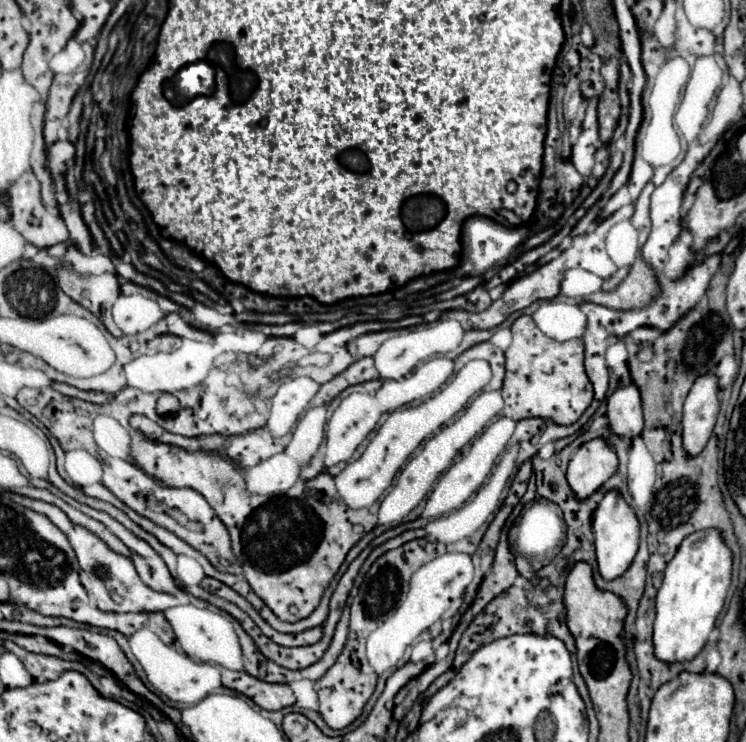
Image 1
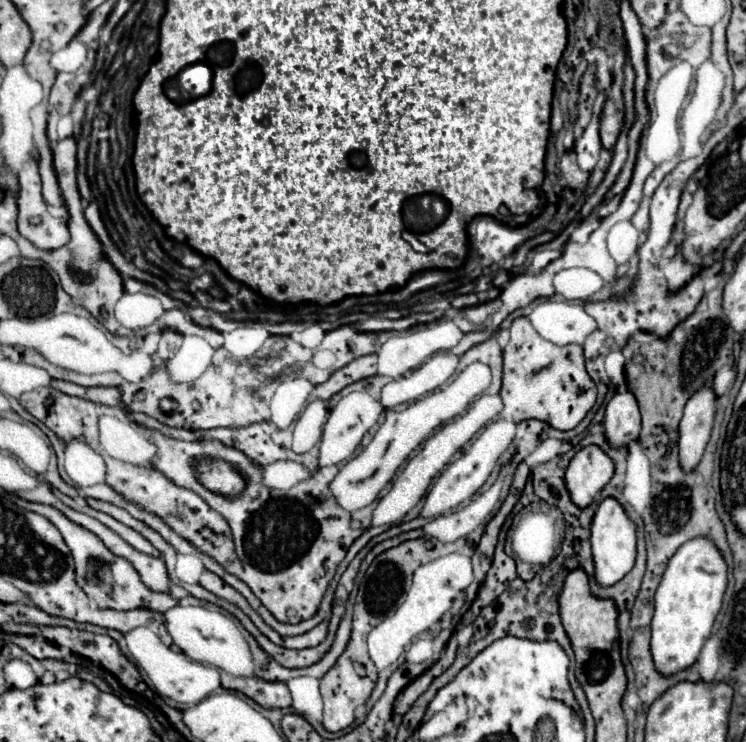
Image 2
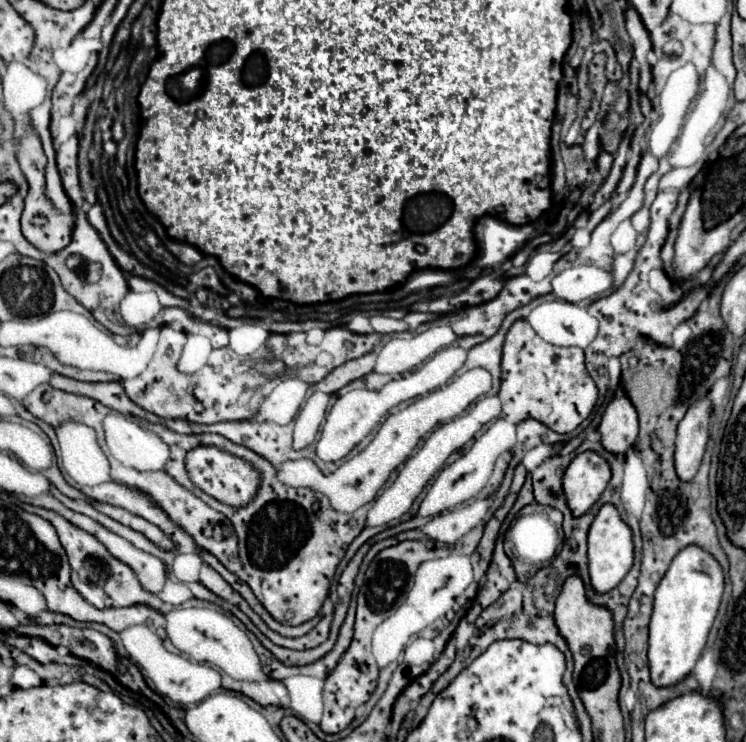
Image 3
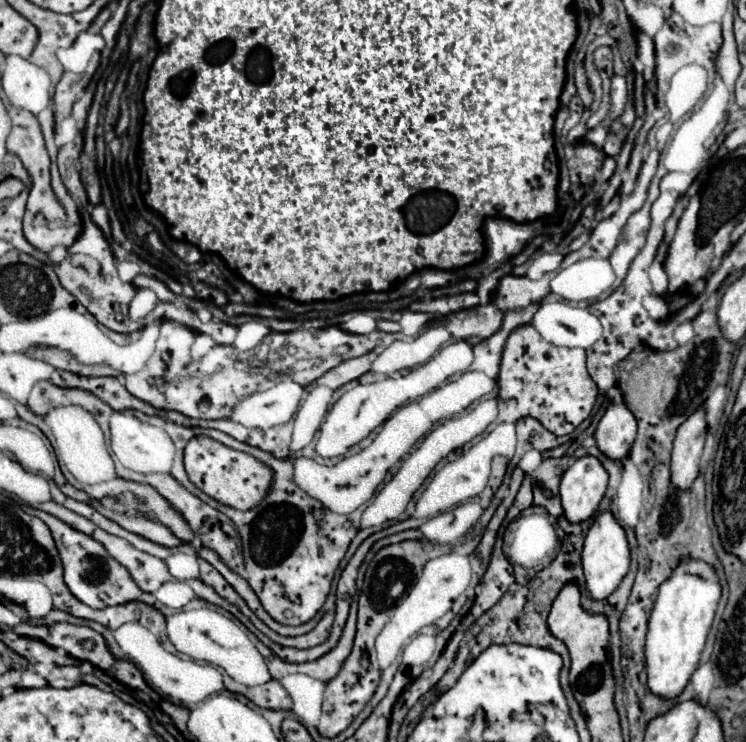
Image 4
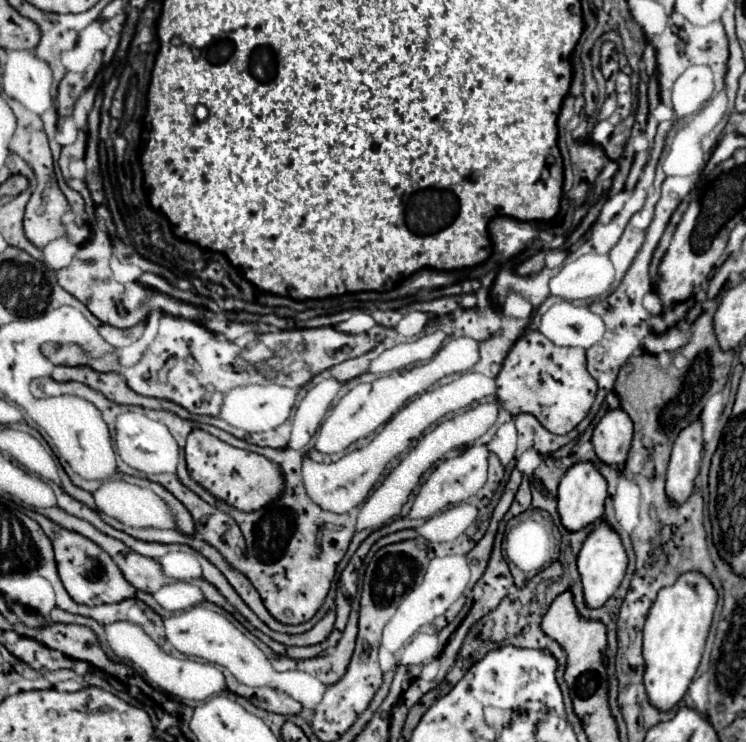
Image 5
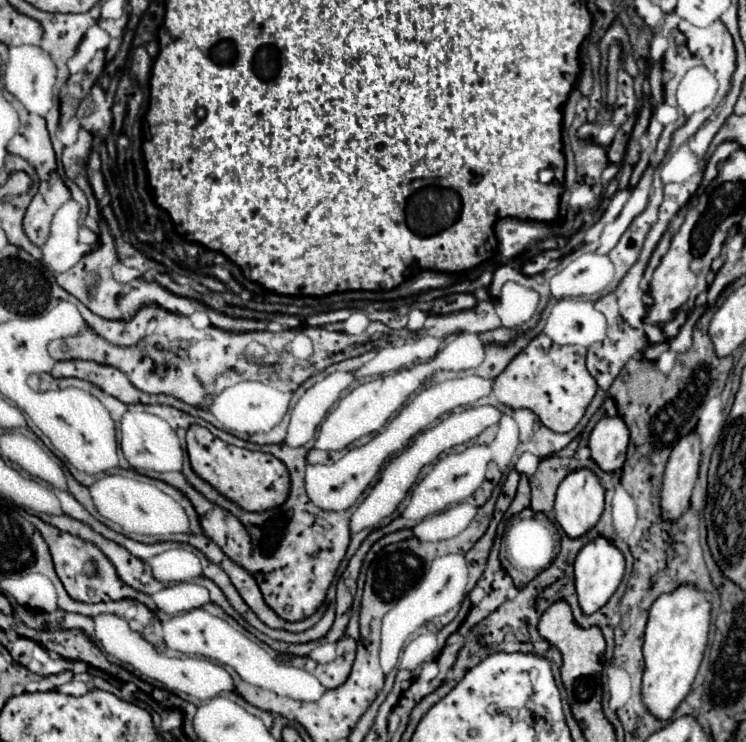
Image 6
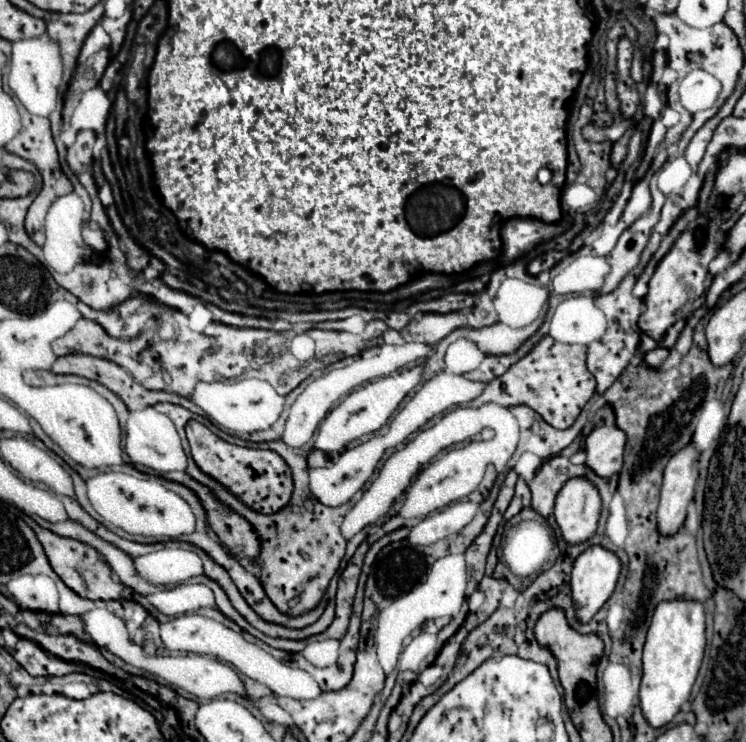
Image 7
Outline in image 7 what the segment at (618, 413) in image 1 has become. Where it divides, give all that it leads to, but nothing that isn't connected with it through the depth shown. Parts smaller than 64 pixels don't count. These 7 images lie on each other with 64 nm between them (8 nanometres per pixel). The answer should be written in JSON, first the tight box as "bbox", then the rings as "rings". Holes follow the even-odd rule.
{"bbox":[586,426,626,478],"rings":[[[598,426],[586,438],[586,466],[600,478],[612,478],[622,468],[622,454],[624,454],[626,436],[620,428],[612,426]]]}

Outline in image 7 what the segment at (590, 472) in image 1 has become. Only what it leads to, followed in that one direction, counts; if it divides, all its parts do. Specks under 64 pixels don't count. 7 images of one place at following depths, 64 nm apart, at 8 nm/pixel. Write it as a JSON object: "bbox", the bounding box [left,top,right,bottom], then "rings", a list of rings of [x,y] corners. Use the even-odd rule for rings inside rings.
{"bbox":[554,478,602,546],"rings":[[[586,478],[568,480],[568,484],[564,484],[556,496],[554,518],[570,546],[586,542],[594,536],[600,508],[602,500],[598,490]]]}

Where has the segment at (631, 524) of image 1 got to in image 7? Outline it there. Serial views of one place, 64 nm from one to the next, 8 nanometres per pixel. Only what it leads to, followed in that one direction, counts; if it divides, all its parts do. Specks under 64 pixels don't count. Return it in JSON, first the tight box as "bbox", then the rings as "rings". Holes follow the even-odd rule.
{"bbox":[570,546,622,622],"rings":[[[592,546],[576,558],[570,588],[572,588],[572,602],[576,608],[576,618],[580,622],[588,622],[604,606],[604,602],[612,596],[614,586],[620,576],[620,568],[622,568],[622,564],[620,564],[618,556],[610,550],[604,550],[602,546]]]}

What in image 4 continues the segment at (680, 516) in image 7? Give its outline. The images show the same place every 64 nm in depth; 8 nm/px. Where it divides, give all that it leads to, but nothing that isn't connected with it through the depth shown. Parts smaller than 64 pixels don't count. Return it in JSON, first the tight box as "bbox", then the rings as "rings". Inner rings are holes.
{"bbox":[670,408,706,490],"rings":[[[698,408],[680,428],[674,440],[672,464],[670,464],[670,482],[676,490],[690,490],[694,484],[700,458],[706,440],[706,414],[704,408]]]}

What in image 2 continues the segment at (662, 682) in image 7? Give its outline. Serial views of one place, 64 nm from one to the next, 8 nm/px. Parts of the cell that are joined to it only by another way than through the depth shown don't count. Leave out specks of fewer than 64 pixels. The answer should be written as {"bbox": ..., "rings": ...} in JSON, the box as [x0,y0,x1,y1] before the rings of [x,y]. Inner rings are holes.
{"bbox":[650,540,728,676],"rings":[[[688,540],[688,544],[682,544],[670,558],[654,596],[650,652],[658,674],[674,676],[696,662],[704,642],[712,632],[714,618],[720,612],[722,596],[728,584],[726,574],[728,566],[722,554],[716,552],[708,540]]]}

